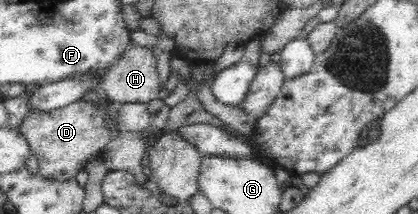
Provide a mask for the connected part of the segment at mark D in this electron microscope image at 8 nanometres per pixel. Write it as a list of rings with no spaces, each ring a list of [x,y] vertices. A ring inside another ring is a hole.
[[[83,100],[48,113],[29,111],[20,126],[20,133],[27,141],[30,152],[37,158],[40,173],[51,179],[65,179],[78,173],[81,166],[98,158],[112,139],[95,105]]]

